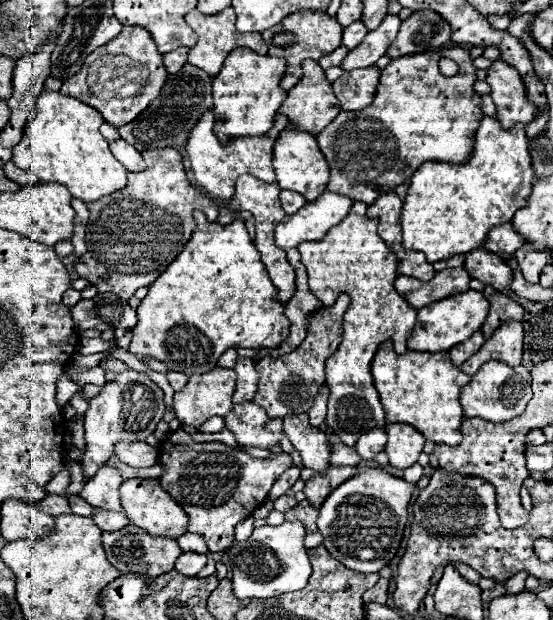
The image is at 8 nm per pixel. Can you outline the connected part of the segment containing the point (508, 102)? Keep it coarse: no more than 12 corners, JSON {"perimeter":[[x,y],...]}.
{"perimeter":[[502,60],[488,68],[486,82],[506,130],[530,124],[536,104],[522,76]]}

